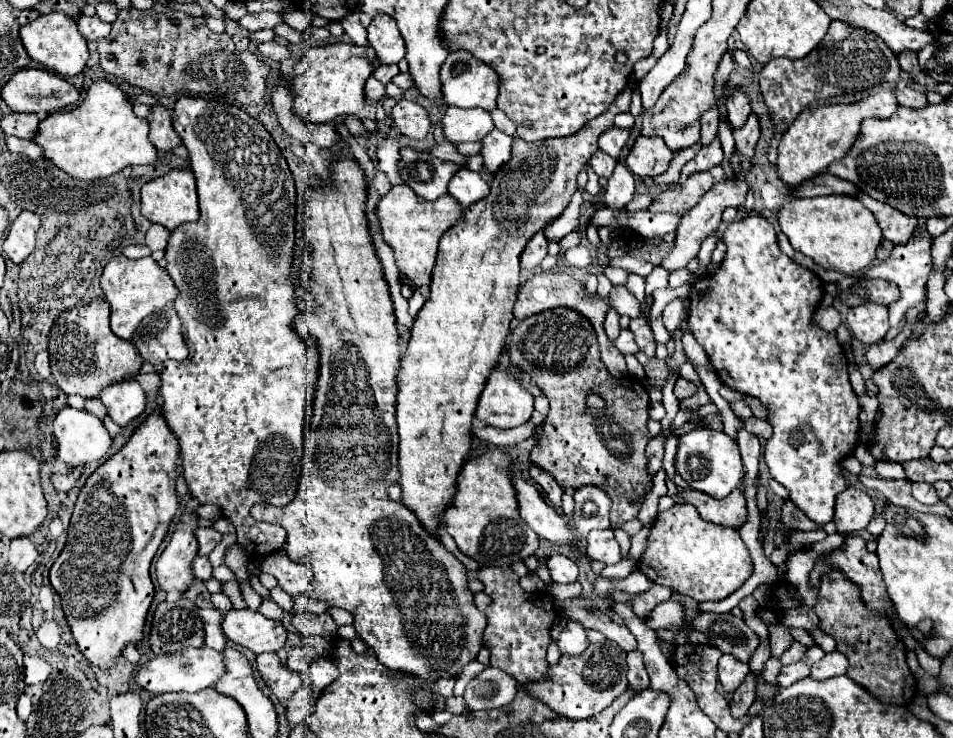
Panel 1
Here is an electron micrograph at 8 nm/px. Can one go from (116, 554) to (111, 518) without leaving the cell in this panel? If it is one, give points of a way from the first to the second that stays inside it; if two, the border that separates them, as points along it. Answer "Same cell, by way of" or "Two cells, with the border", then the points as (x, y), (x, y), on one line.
Same cell, by way of (117, 537)

